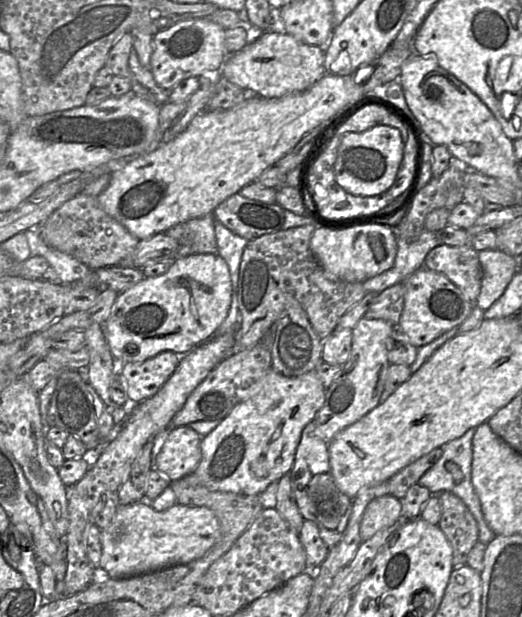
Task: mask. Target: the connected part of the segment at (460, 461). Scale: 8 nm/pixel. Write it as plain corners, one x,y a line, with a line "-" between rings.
470,428
462,436
451,440
441,446
443,454
441,458
418,480
418,484
426,487
432,495
439,494
443,491
449,491
460,497
467,505
470,512
474,516
479,529
479,540
488,545
488,543
496,536
493,531
488,527
482,510
479,497
475,492
471,481
472,471
472,440
476,428

